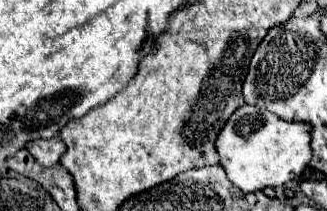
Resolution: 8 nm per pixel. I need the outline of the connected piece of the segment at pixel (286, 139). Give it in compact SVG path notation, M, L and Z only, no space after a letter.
M243 104L219 132L215 148L227 180L243 192L255 192L267 186L277 188L289 180L297 180L311 160L309 142L309 124L287 122L267 110Z

